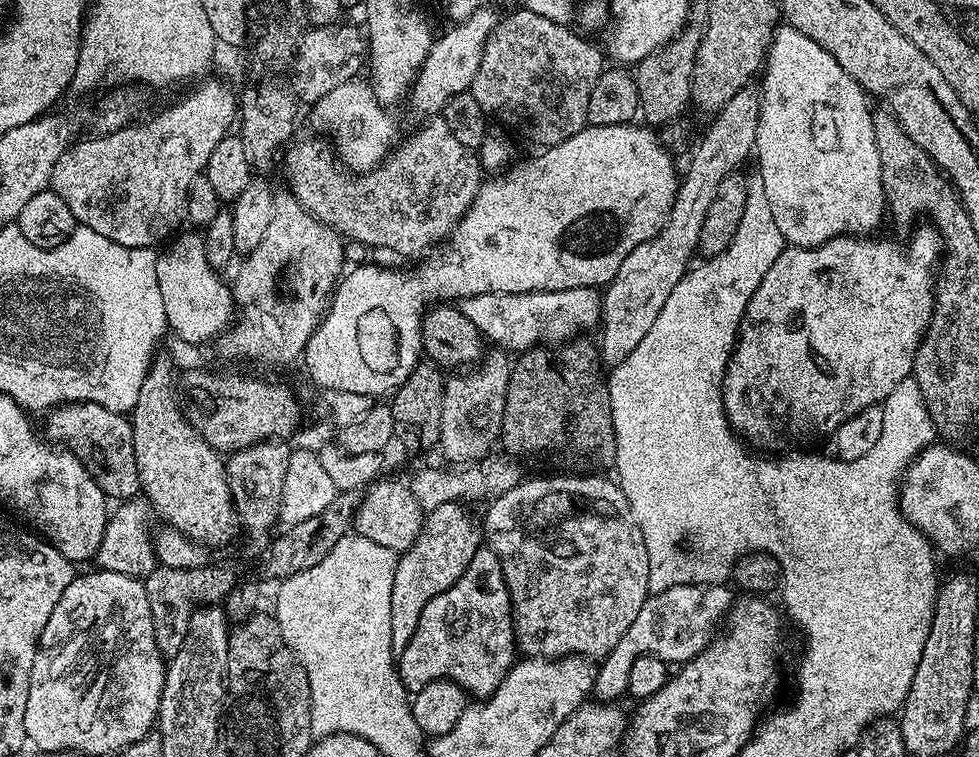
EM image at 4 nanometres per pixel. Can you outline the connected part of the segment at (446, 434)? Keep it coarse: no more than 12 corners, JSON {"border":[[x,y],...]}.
{"border":[[492,346],[449,375],[438,452],[452,466],[493,451],[513,361]]}

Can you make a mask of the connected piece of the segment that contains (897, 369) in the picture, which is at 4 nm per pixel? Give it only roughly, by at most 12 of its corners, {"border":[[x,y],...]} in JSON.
{"border":[[940,236],[785,247],[724,372],[749,445],[912,375]]}

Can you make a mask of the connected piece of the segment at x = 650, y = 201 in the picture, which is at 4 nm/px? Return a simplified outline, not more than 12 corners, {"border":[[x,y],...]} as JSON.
{"border":[[585,126],[481,183],[436,261],[337,283],[302,364],[395,392],[426,306],[608,285],[678,168]]}

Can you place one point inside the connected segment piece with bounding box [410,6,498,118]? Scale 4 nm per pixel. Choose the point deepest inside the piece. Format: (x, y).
(449, 67)

